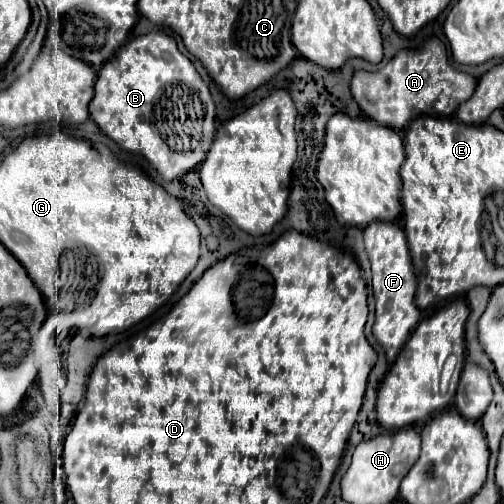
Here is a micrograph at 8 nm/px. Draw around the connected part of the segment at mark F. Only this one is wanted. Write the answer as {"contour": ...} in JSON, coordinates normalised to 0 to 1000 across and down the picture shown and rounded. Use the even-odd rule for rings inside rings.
{"contour":[[[744,437],[724,452],[724,496],[740,536],[740,587],[748,599],[748,627],[740,643],[740,663],[748,679],[760,687],[772,718],[784,714],[796,687],[808,679],[812,663],[827,647],[835,619],[823,607],[823,540],[804,476],[804,460],[784,440]]]}

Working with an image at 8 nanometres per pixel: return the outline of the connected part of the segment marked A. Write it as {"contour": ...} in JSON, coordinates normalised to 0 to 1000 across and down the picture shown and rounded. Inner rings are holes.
{"contour":[[[855,75],[827,99],[792,99],[760,139],[708,139],[696,159],[696,187],[724,230],[748,238],[760,250],[796,258],[812,246],[815,234],[835,226],[895,230],[919,198],[931,198],[931,190],[938,190],[942,171],[946,159],[938,151],[891,127],[883,87],[871,75]]]}

